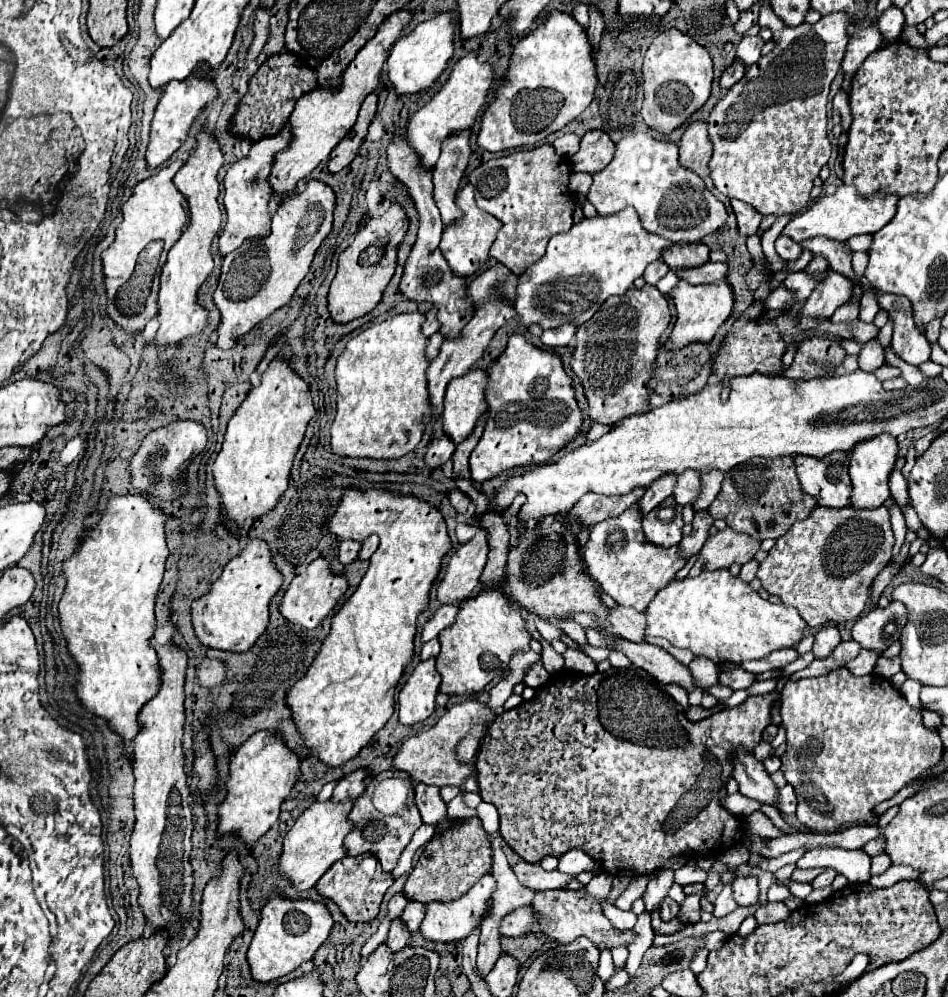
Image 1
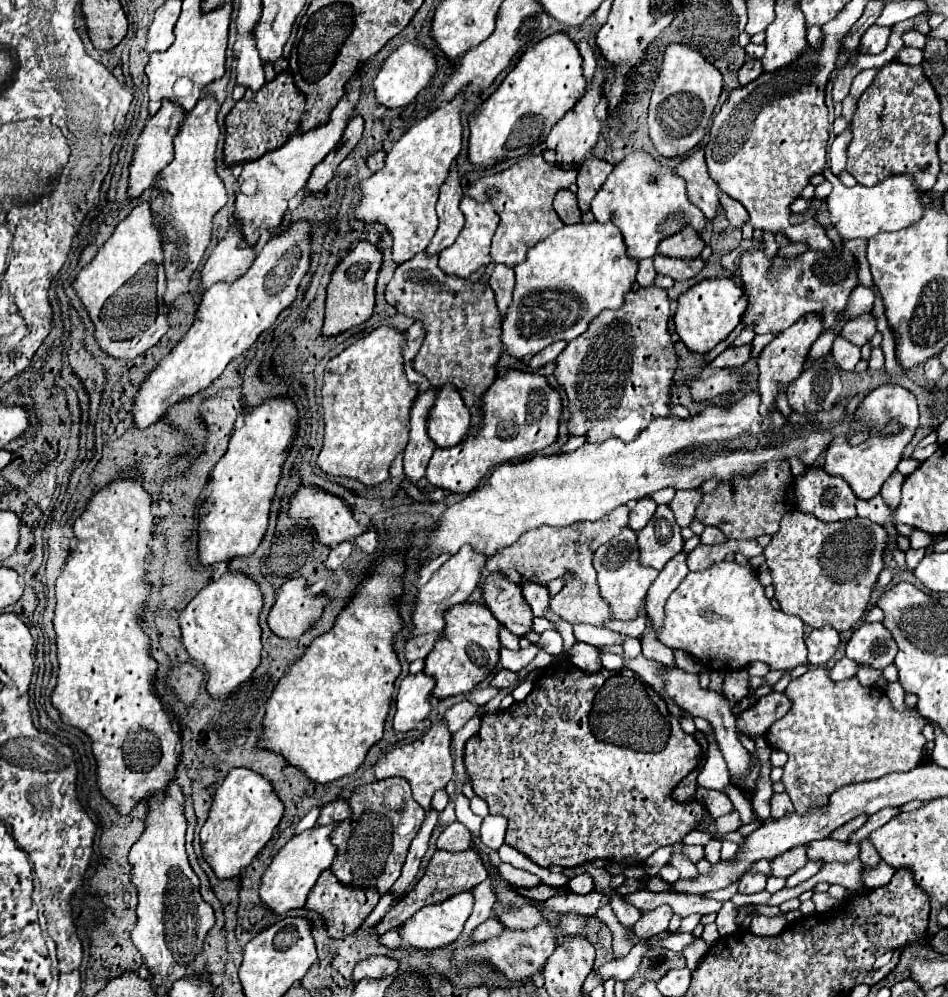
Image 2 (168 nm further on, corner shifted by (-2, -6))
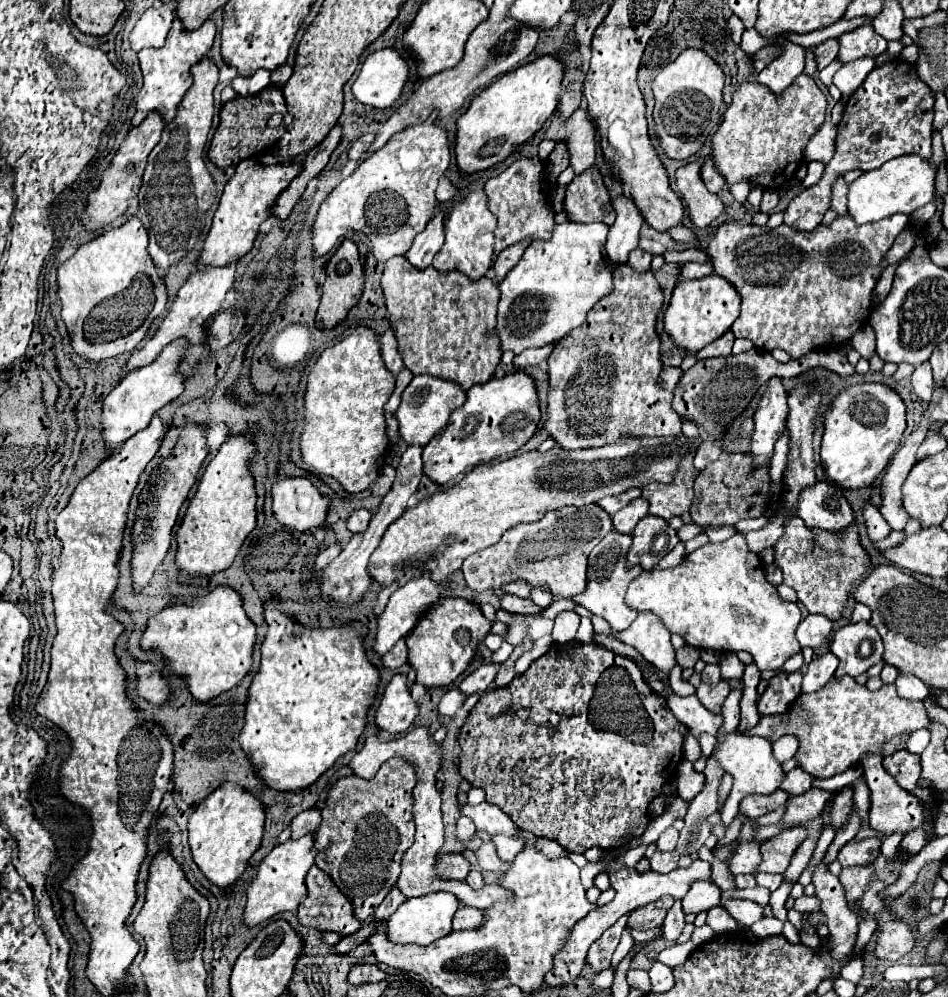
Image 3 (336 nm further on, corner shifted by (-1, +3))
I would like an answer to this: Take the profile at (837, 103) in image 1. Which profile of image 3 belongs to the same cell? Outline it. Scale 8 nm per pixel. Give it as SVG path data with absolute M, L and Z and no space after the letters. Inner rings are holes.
M833 61L833 63L829 63L825 69L821 69L819 71L819 79L821 79L821 83L823 85L831 85L831 79L833 79L833 75L835 75L835 71L841 67L841 63L839 61Z

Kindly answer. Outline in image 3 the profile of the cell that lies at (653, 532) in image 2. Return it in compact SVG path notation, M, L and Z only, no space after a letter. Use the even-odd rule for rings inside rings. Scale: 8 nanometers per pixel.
M647 515L645 519L641 519L633 531L633 543L629 547L629 553L627 553L627 567L643 567L643 569L653 569L675 545L679 543L679 537L677 537L677 531L671 529L667 525L665 519L659 519L659 517L653 517L653 515Z

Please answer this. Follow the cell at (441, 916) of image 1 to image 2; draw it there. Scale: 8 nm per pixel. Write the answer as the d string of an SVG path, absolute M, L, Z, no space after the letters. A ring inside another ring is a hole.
M464 892L464 894L456 894L452 898L448 898L442 904L434 904L434 906L424 906L422 910L418 910L404 926L402 926L402 940L408 946L414 948L422 948L422 950L434 950L434 948L442 948L448 946L452 942L456 942L462 934L464 922L468 920L468 916L472 914L472 904L474 904L474 896L472 892Z

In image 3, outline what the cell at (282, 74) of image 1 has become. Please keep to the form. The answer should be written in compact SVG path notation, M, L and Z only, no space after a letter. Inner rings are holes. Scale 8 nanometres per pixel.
M267 87L259 95L237 97L235 101L225 103L223 109L221 109L221 123L219 123L219 127L217 127L217 131L211 139L207 157L219 169L225 169L225 167L237 167L241 161L251 159L253 155L261 153L267 147L273 147L273 143L277 143L279 135L283 135L283 131L285 131L285 123L281 123L275 129L267 127L267 121L273 113L281 113L283 119L287 119L287 115L289 115L283 93L277 87Z

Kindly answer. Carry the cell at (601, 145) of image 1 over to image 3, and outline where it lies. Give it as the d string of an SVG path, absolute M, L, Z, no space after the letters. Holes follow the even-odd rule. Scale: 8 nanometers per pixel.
M591 167L583 175L577 175L565 191L563 211L569 221L601 221L605 225L613 225L615 211L611 209L609 191L603 185L601 173Z

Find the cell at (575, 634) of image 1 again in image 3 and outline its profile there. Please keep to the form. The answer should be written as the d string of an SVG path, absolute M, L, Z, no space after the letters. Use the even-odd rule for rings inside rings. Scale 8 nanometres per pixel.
M519 581L519 583L509 583L509 585L503 585L503 587L499 587L499 589L493 589L493 593L501 599L503 595L517 595L517 597L529 597L529 593L531 593L531 587L527 587L527 583L523 583L523 581Z

